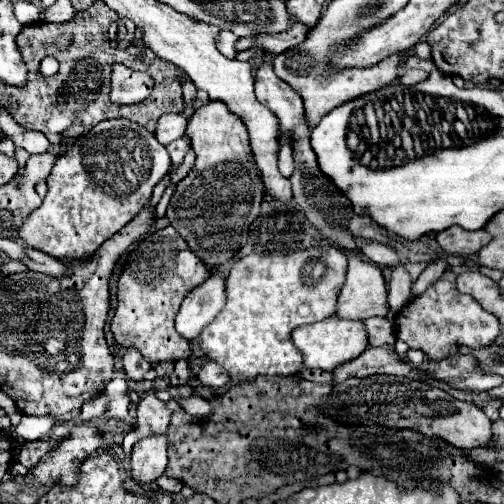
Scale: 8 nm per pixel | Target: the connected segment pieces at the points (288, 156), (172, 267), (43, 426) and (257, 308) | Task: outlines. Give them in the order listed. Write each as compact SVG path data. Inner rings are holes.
M282 144L280 146L280 154L278 154L278 166L280 166L280 172L290 178L292 172L294 172L294 158L292 158L292 148Z
M166 226L138 242L136 248L128 254L124 270L118 278L118 304L110 322L114 340L120 346L136 346L150 364L190 358L192 346L176 332L174 318L184 296L198 284L202 284L208 276L210 270L206 268L206 264L196 258L184 238L172 226Z
M22 416L20 424L16 426L16 434L22 436L24 440L36 440L44 438L46 432L56 424L52 416Z
M312 246L310 250L298 250L292 254L278 254L278 256L266 256L266 254L248 254L240 258L228 278L226 278L226 306L222 312L202 330L200 340L202 340L202 350L204 354L218 362L232 378L232 382L242 382L242 380L252 380L256 376L294 376L302 370L302 356L300 350L294 348L292 344L292 330L324 320L336 312L336 302L340 288L344 286L346 280L346 268L348 268L348 258L346 254L336 248L336 246Z

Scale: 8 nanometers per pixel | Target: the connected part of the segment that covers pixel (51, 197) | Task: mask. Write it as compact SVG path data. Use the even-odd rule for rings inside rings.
M128 118L104 120L56 160L46 178L48 194L42 206L24 220L18 236L58 260L84 260L150 202L154 186L168 170L170 156L152 132Z

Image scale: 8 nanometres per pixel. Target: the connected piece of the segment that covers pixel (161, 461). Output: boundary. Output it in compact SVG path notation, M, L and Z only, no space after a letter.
M150 436L140 440L132 452L132 480L148 484L158 480L168 464L168 440L164 436Z

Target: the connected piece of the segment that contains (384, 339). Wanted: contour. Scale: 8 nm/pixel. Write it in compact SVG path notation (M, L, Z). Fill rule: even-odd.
M368 318L364 320L366 330L368 330L368 338L370 338L370 346L384 346L384 344L394 344L396 336L394 336L394 328L390 324L388 318Z

